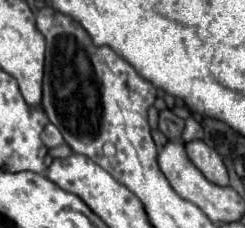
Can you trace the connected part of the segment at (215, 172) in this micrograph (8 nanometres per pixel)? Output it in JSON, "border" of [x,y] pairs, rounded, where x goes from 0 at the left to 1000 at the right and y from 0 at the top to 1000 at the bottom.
{"border":[[[796,614],[796,623],[771,623],[755,632],[755,658],[763,658],[763,684],[771,702],[820,746],[820,763],[886,807],[886,816],[935,816],[935,763],[927,763],[927,737],[902,702],[902,684],[853,649],[837,623],[820,614]]]}

